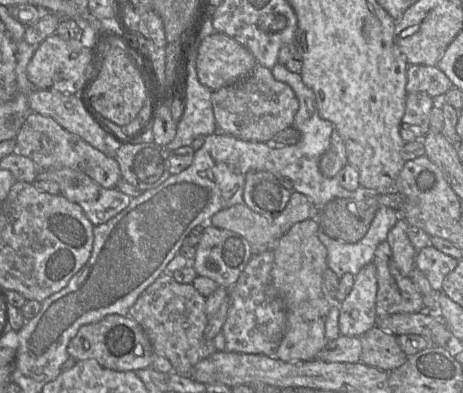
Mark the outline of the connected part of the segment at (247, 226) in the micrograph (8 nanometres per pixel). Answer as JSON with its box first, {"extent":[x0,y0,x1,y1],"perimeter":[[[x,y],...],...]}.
{"extent":[210,204,285,255],"perimeter":[[[236,204],[221,210],[210,220],[213,226],[236,232],[244,237],[251,244],[253,255],[273,250],[285,234],[273,223],[273,219],[256,213],[246,204]]]}

